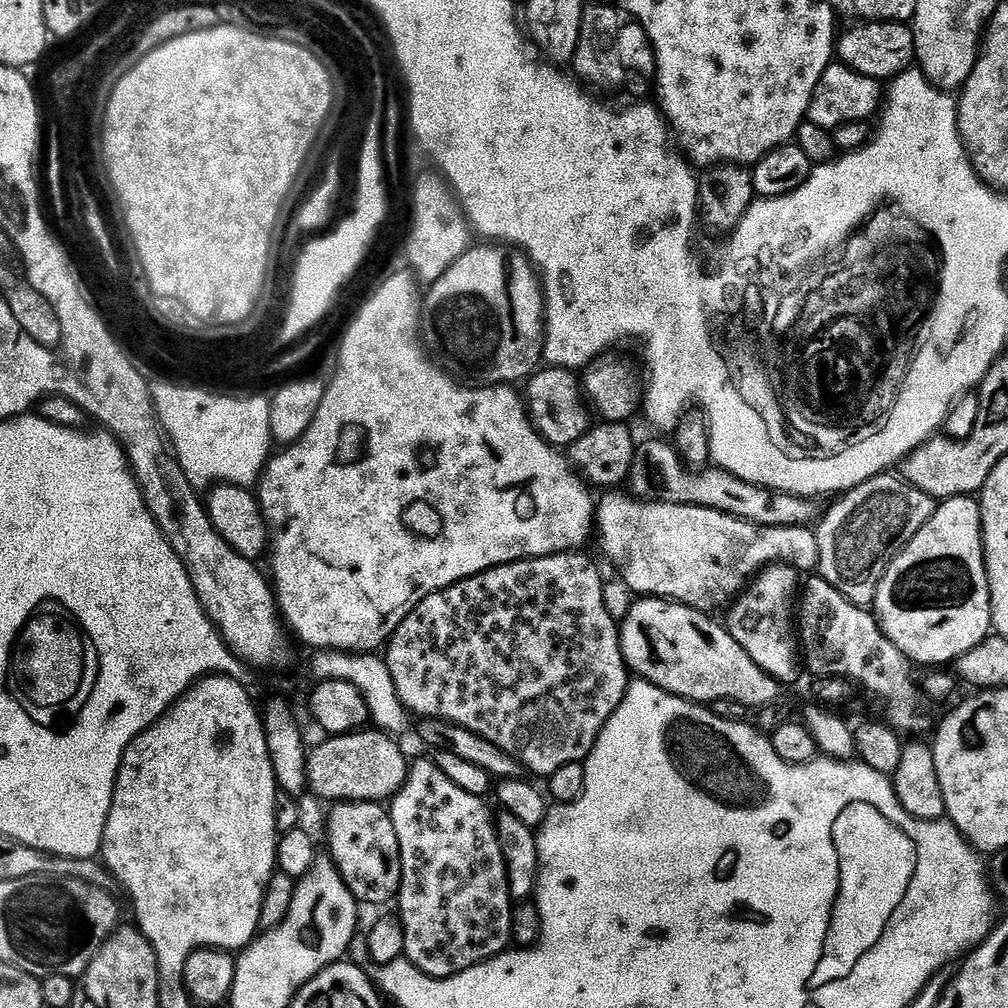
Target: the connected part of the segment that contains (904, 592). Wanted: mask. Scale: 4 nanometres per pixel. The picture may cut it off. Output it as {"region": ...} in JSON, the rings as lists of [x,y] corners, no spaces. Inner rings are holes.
{"region":[[[955,496],[937,503],[932,517],[886,570],[876,591],[874,615],[886,639],[894,642],[913,665],[951,665],[966,650],[974,650],[988,639],[993,626],[988,567],[984,564],[984,527],[980,524],[979,503],[972,496]]]}

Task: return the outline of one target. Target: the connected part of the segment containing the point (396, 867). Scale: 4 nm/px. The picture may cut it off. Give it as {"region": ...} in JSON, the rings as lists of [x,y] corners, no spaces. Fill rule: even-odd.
{"region":[[[375,801],[340,802],[333,808],[328,820],[328,854],[352,896],[363,905],[393,901],[401,886],[401,850],[391,813]]]}

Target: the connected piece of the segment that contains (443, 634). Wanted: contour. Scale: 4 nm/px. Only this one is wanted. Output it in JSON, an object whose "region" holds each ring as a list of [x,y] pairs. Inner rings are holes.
{"region":[[[579,551],[556,552],[553,556],[533,556],[531,560],[517,560],[514,564],[499,564],[488,572],[480,572],[468,580],[460,580],[441,592],[426,597],[423,602],[405,618],[402,626],[386,645],[386,659],[390,678],[394,678],[394,686],[398,689],[398,698],[405,709],[417,717],[430,720],[448,720],[452,724],[462,726],[482,738],[486,742],[494,742],[498,750],[514,757],[521,769],[537,772],[541,778],[554,774],[554,770],[562,770],[562,766],[579,764],[588,759],[592,747],[606,722],[618,710],[622,698],[630,683],[628,665],[620,649],[620,630],[618,622],[606,610],[604,601],[605,581],[600,580],[600,572]]]}

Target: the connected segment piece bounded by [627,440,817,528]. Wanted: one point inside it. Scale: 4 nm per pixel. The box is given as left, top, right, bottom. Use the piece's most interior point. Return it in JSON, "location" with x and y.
{"location":[659,474]}

